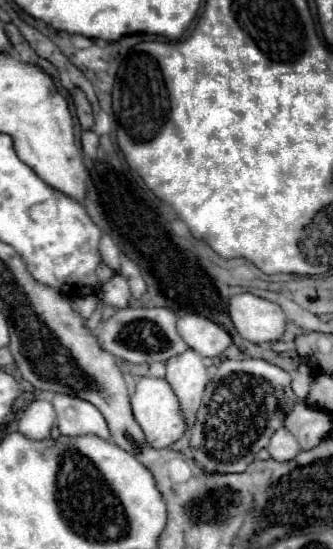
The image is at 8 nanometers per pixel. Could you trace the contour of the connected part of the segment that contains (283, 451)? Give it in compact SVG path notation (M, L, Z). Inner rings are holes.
M283 426L279 428L273 436L271 436L271 442L267 446L269 454L273 460L279 460L279 462L287 462L291 458L295 458L299 454L299 442L297 438Z

